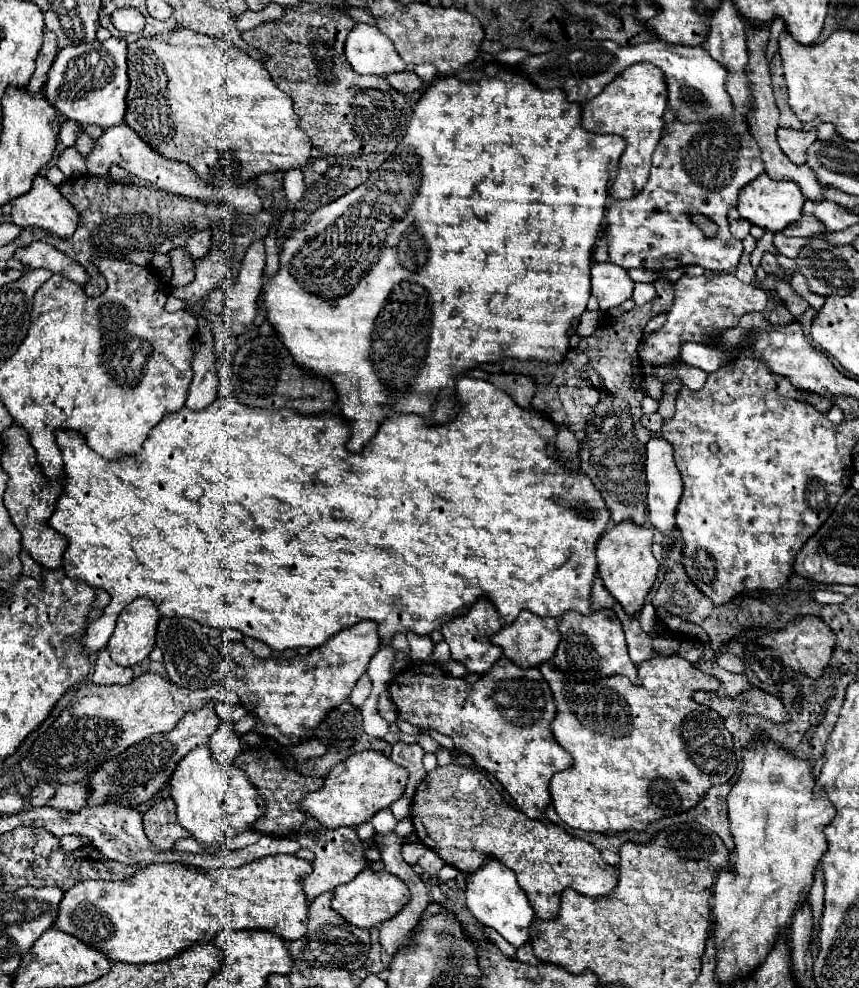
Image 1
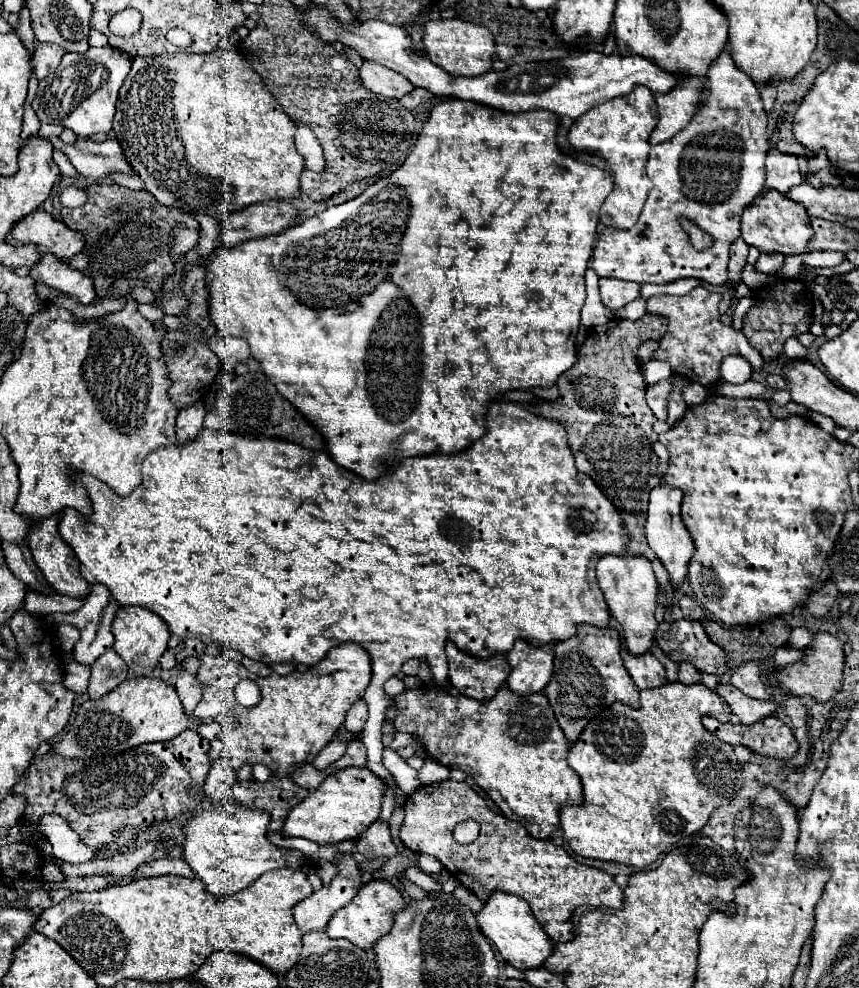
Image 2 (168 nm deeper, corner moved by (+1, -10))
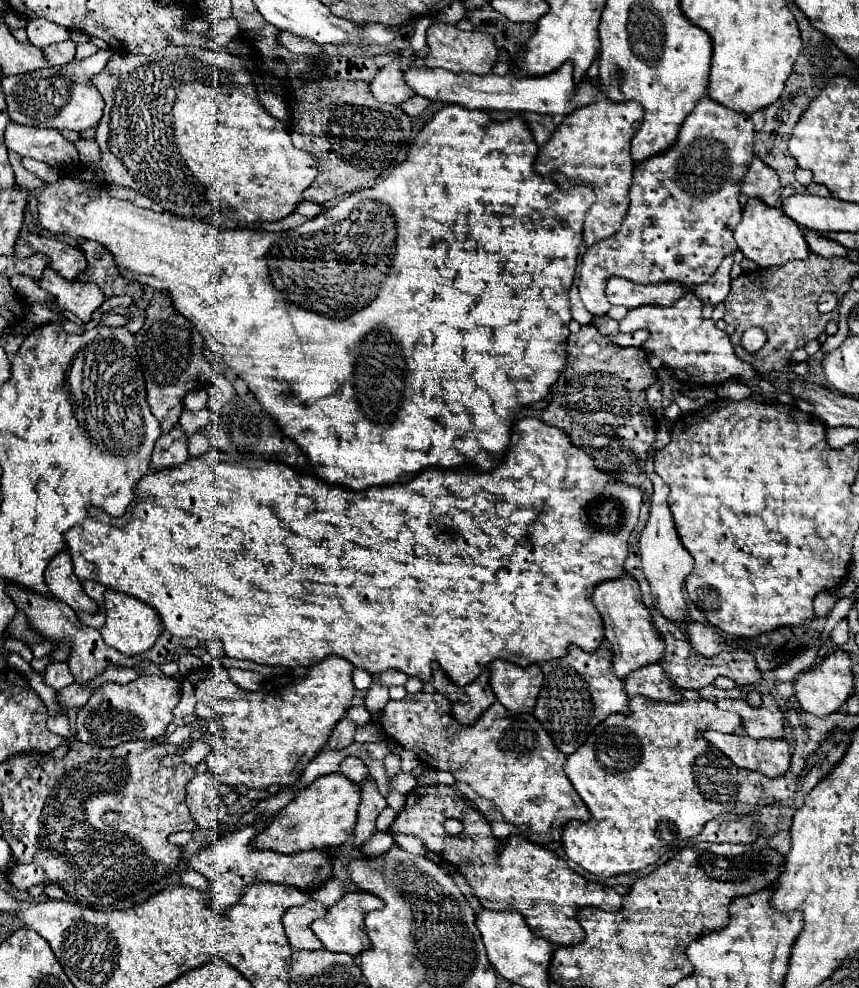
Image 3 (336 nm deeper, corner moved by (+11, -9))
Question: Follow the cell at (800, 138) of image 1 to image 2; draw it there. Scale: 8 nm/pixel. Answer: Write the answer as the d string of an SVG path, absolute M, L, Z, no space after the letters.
M771 148L767 152L765 168L767 168L765 188L773 188L777 192L787 194L791 186L803 182L803 176L799 172L799 156L795 154L785 154L779 152L777 148Z

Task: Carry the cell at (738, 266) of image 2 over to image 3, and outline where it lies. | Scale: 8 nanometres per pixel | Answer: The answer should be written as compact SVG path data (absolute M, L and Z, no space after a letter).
M725 257L723 265L715 271L715 275L707 283L701 283L693 289L693 293L705 305L717 305L717 303L725 301L725 297L729 293L729 283L731 283L731 277L729 277L731 265L733 265L733 257Z

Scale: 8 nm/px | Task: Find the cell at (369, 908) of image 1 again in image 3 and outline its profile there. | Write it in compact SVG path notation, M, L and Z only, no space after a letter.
M353 891L353 893L345 893L333 907L327 909L327 915L323 919L317 919L313 925L311 925L311 931L319 937L319 941L325 945L327 951L333 951L333 953L347 953L351 957L367 951L371 947L371 941L367 937L367 931L365 931L365 923L363 923L363 917L367 911L371 909L379 909L383 907L383 901L375 895L369 895L369 893L363 893L363 891Z

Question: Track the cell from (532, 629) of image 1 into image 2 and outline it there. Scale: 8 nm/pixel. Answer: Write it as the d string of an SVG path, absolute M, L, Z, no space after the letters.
M521 638L507 652L507 662L511 664L507 684L515 694L541 692L553 674L553 642L535 646Z

